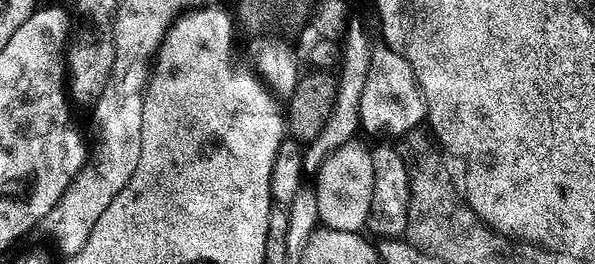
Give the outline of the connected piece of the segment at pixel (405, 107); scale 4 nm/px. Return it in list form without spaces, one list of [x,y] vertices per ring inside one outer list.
[[[375,42],[372,48],[370,71],[363,89],[366,118],[362,125],[365,130],[370,129],[374,133],[390,133],[400,137],[417,128],[427,118],[427,105],[407,56],[394,51],[393,46],[382,43]]]

